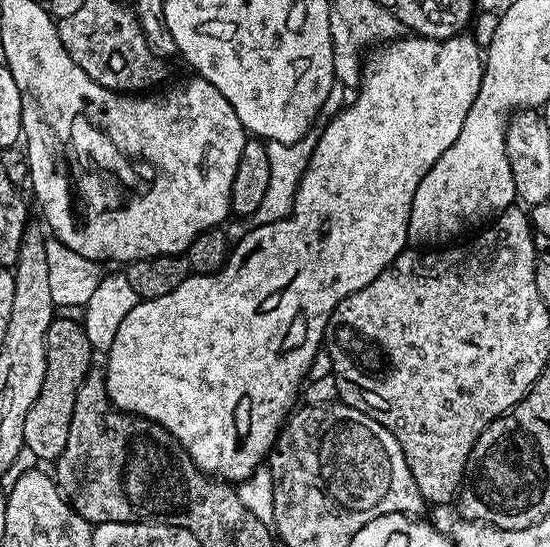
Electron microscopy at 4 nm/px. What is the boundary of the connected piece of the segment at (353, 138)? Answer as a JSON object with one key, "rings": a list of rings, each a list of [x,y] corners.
{"rings":[[[403,36],[385,43],[375,54],[378,55],[366,66],[366,75],[362,78],[362,87],[359,88],[354,103],[351,106],[343,105],[338,113],[325,123],[326,127],[320,130],[318,143],[308,160],[305,172],[302,173],[294,197],[294,206],[288,217],[250,228],[239,242],[233,243],[230,257],[214,274],[191,273],[190,277],[184,280],[184,284],[179,284],[174,291],[164,296],[139,300],[132,312],[124,316],[120,328],[116,331],[116,340],[112,340],[105,355],[107,358],[104,377],[111,404],[117,410],[138,414],[163,426],[181,444],[184,452],[188,452],[196,468],[200,468],[211,478],[237,484],[252,476],[252,472],[256,472],[259,466],[267,461],[268,455],[274,449],[278,433],[282,431],[286,419],[299,401],[297,398],[300,398],[300,391],[311,373],[310,365],[318,354],[318,345],[326,334],[326,325],[334,318],[336,304],[340,304],[340,300],[344,300],[352,292],[364,288],[364,284],[372,284],[372,280],[376,280],[376,276],[384,272],[386,265],[407,249],[406,222],[412,212],[416,188],[423,176],[430,171],[432,164],[436,164],[436,160],[440,160],[440,156],[444,156],[444,152],[448,152],[452,144],[456,144],[456,136],[460,136],[460,128],[464,128],[464,116],[468,116],[468,108],[472,108],[472,100],[476,100],[480,92],[484,54],[474,43],[473,37],[455,36],[439,40]]]}

